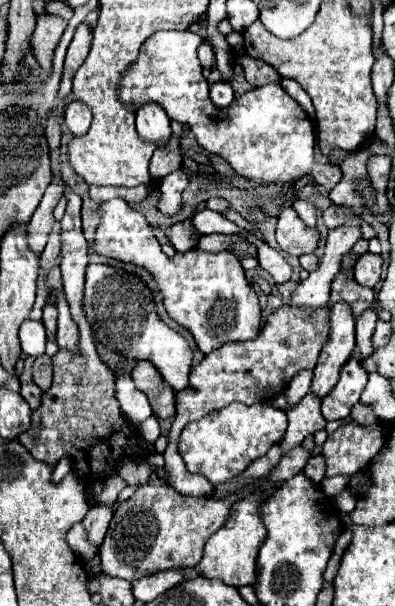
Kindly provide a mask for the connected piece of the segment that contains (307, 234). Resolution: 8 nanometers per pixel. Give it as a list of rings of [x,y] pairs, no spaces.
[[[284,206],[278,216],[276,240],[286,254],[300,256],[300,254],[308,254],[316,250],[318,230],[304,226],[298,214],[292,210],[292,206]]]

